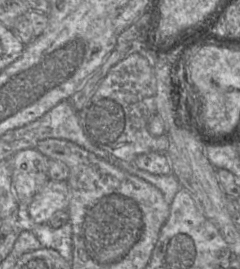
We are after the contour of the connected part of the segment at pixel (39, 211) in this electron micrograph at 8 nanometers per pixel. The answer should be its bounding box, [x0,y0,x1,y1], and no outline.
[27,180,69,224]

